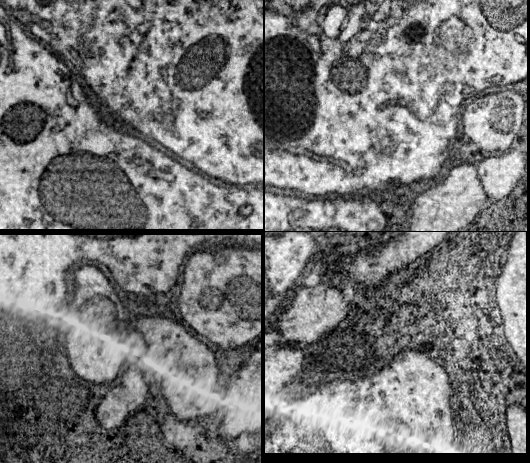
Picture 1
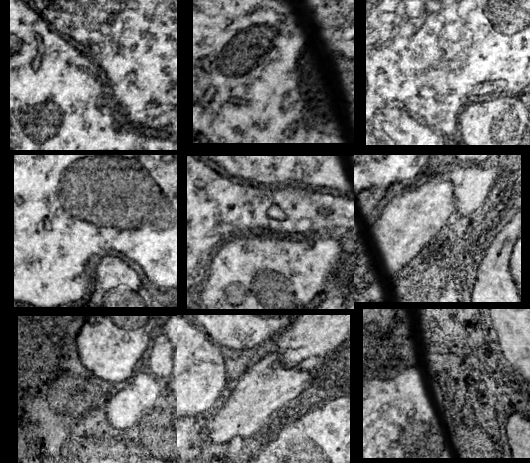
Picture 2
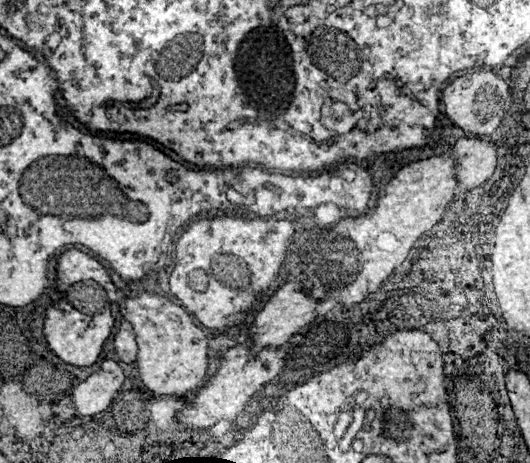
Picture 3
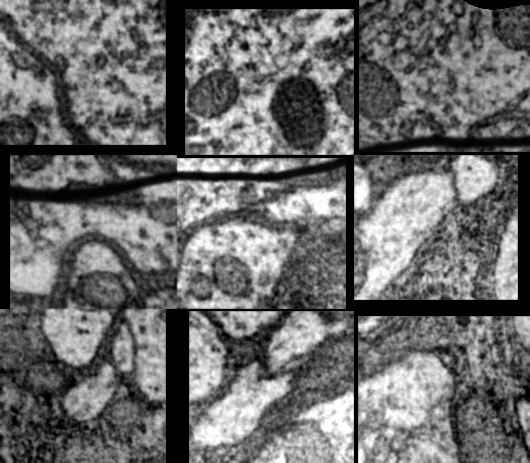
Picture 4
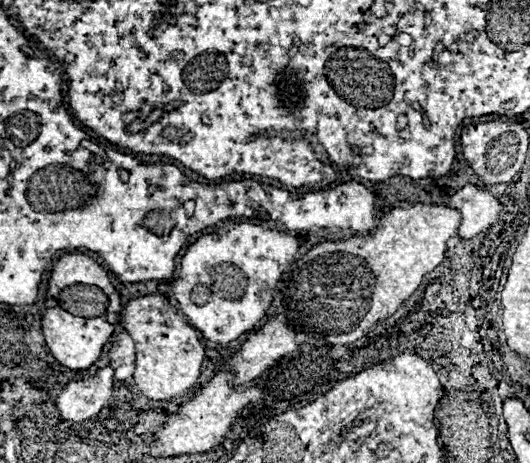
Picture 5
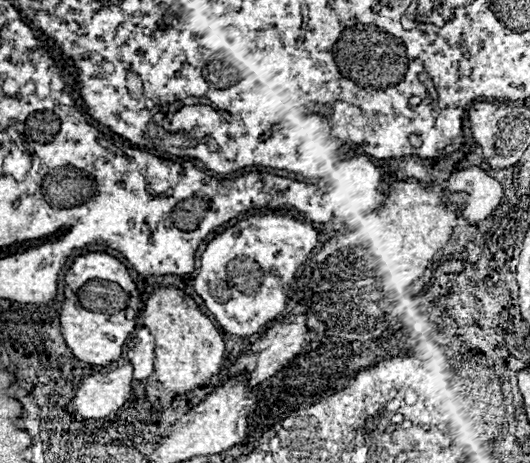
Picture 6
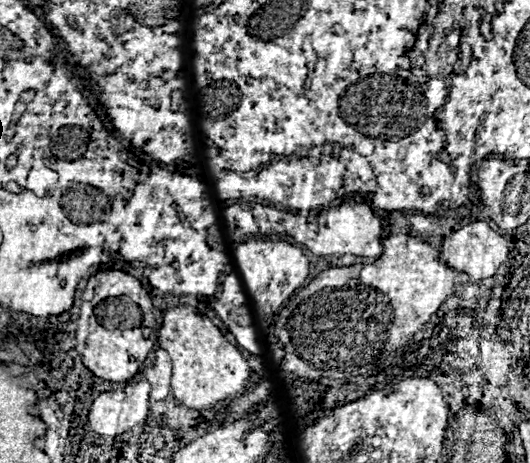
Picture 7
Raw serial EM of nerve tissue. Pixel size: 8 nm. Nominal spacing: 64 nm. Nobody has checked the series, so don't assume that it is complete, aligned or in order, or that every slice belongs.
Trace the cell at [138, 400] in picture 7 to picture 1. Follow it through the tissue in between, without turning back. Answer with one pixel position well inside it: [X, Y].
[123, 402]

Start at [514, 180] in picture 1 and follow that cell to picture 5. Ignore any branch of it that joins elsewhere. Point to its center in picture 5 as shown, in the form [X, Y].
[480, 209]

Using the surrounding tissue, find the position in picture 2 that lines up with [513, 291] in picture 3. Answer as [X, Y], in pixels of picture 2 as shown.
[512, 328]

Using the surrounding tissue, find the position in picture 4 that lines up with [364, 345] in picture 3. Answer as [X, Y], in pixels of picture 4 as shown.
[379, 369]

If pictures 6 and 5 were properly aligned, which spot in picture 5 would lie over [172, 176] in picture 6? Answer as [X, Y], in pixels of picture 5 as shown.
[151, 179]

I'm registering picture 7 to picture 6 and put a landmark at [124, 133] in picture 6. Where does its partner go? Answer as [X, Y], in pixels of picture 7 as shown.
[160, 151]

